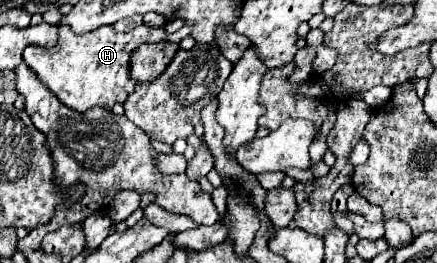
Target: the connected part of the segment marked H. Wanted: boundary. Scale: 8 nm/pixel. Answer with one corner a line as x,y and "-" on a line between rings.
61,25
59,41
53,49
45,51
39,47
27,47
23,51
23,61
39,77
39,81
57,95
57,99
63,105
81,113
95,105
111,109
115,103
123,103
127,95
135,89
135,81
129,77
129,53
137,49
141,43
163,41
163,39
165,41
171,39
171,35
165,33
163,27
153,29
141,25
135,31
121,35
111,25
105,25
91,33
77,35
71,31
71,27

